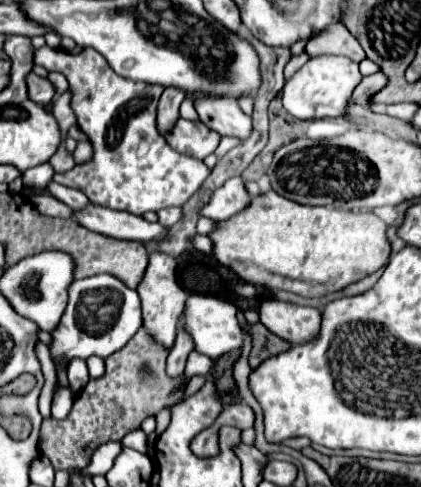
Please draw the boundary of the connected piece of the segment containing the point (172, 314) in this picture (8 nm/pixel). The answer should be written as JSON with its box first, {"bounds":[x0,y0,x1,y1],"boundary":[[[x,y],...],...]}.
{"bounds":[138,252,190,346],"boundary":[[[152,252],[150,254],[150,264],[146,268],[146,274],[142,278],[142,284],[138,286],[138,294],[142,300],[142,316],[144,316],[144,328],[148,334],[156,340],[162,342],[164,346],[172,346],[176,338],[176,328],[178,328],[178,318],[184,314],[184,306],[190,294],[181,286],[178,281],[178,260],[162,254],[162,252]]]}

